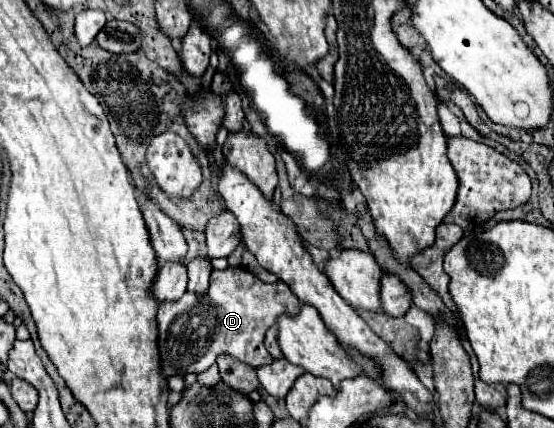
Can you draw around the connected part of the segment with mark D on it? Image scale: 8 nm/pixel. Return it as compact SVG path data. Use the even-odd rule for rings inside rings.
M243 266L213 270L205 296L185 292L181 300L161 302L159 306L157 322L163 374L169 378L175 374L203 372L219 354L231 354L253 368L271 364L273 358L263 346L265 332L281 314L297 316L299 308L301 302L281 280L265 284Z

